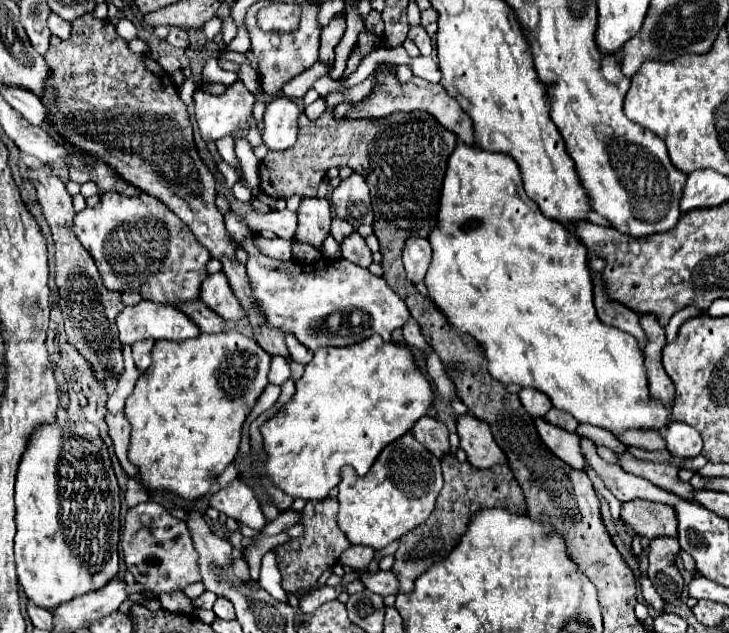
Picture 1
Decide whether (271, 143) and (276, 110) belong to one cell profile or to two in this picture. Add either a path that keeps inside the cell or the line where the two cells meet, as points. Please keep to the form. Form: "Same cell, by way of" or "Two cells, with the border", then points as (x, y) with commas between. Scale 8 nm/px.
Same cell, by way of (272, 127)

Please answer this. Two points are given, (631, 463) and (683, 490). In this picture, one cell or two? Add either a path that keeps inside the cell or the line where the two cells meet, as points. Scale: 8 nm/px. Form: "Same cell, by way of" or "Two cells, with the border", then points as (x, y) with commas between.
Same cell, by way of (657, 479)

